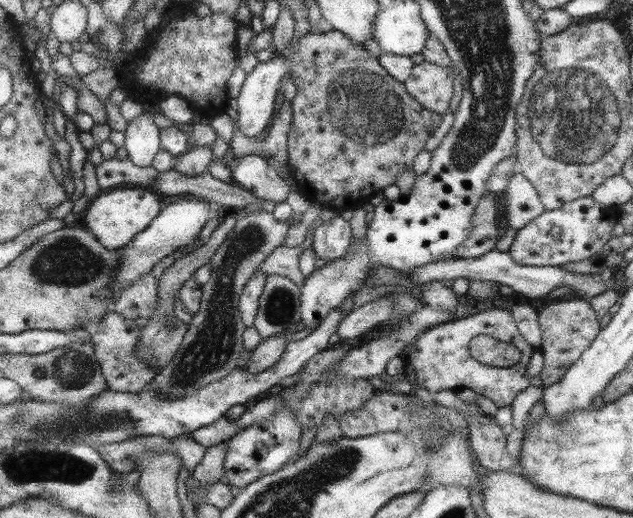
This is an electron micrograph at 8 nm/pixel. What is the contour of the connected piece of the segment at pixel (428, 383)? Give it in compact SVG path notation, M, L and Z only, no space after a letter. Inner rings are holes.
M490 306L484 312L475 313L473 316L460 316L458 319L432 326L425 331L414 344L409 356L408 362L414 367L414 377L407 376L404 380L389 384L389 387L396 394L411 393L416 385L434 394L444 389L459 391L470 388L477 394L492 399L497 407L510 406L518 393L530 387L531 376L526 369L528 369L532 351L535 351L535 348L522 338L512 314L507 309ZM482 335L491 336L500 342L511 343L521 351L521 360L507 368L491 368L490 365L482 365L470 349L474 337Z

